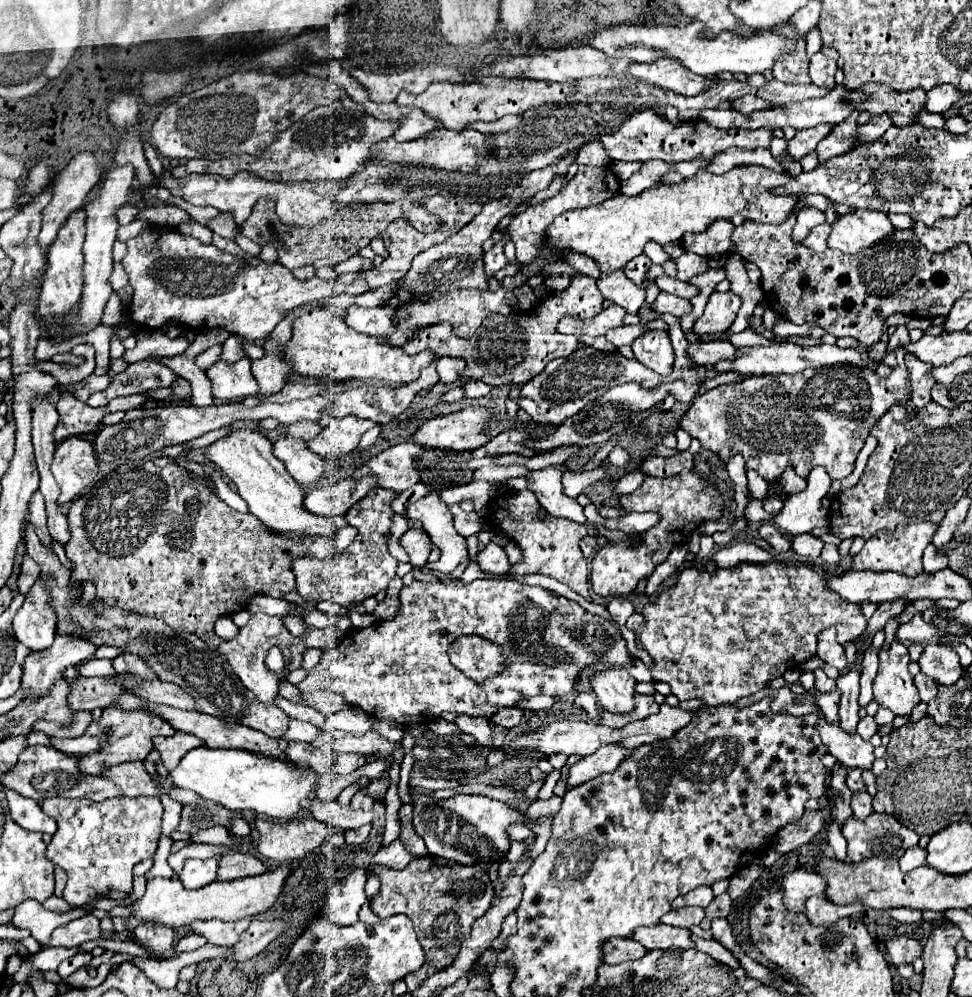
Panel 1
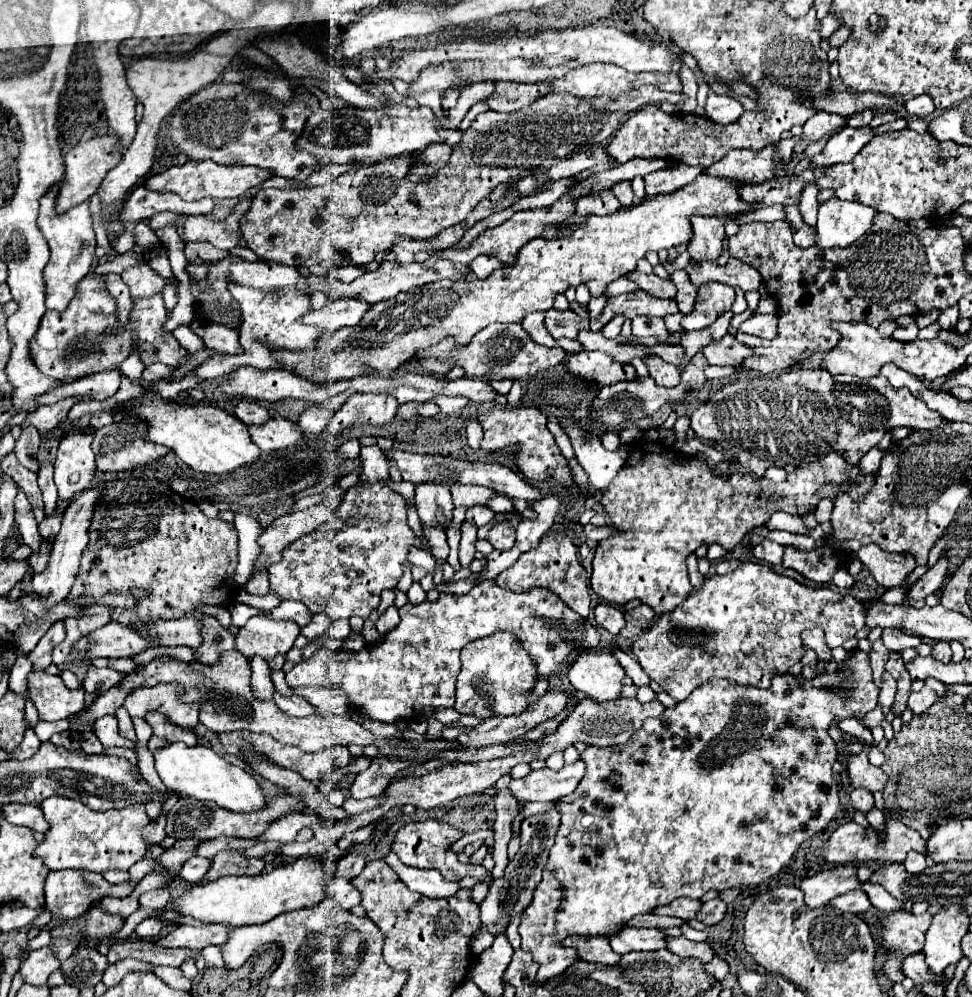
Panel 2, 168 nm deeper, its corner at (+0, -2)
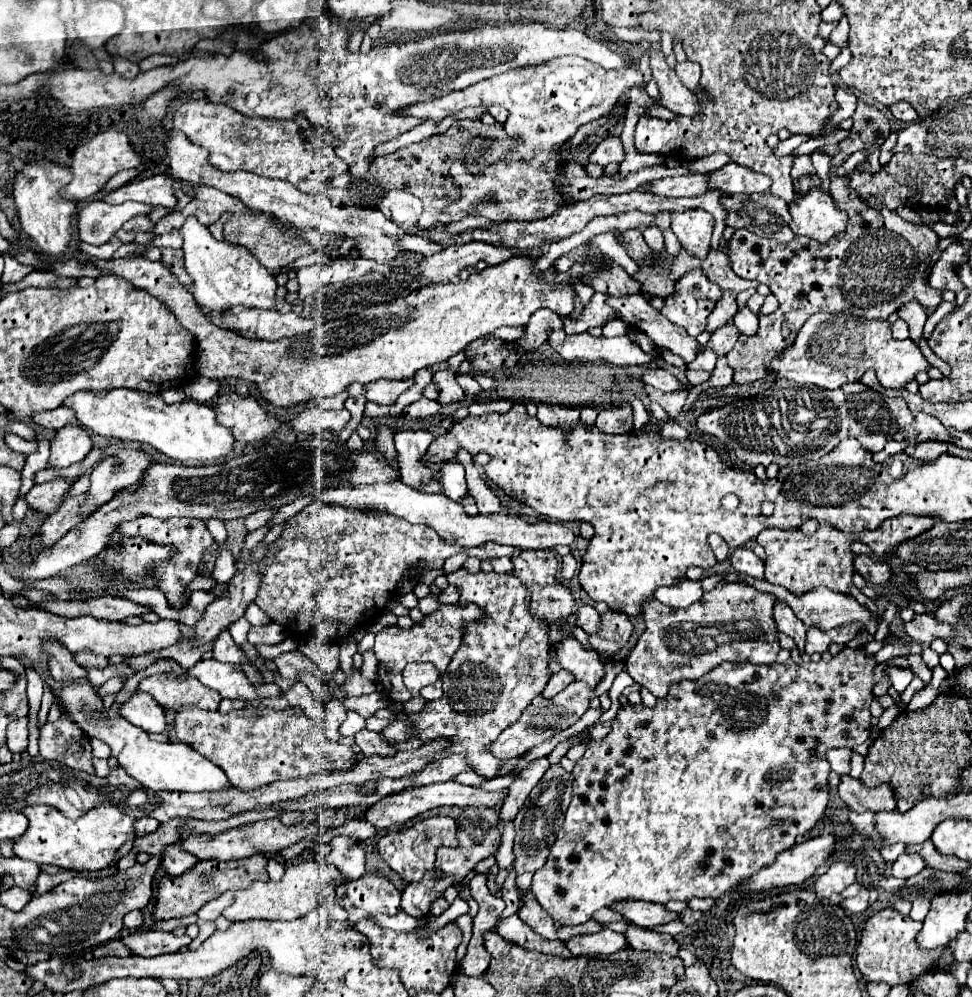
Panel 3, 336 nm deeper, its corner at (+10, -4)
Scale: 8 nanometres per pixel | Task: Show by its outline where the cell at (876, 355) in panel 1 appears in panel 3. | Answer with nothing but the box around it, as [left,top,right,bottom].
[767,314,927,388]

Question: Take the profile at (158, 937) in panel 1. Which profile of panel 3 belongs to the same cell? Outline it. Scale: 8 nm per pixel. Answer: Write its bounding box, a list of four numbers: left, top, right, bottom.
[123,910,143,930]

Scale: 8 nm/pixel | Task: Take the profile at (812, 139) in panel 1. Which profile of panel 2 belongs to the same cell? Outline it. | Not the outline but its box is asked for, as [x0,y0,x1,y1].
[705,136,803,182]

